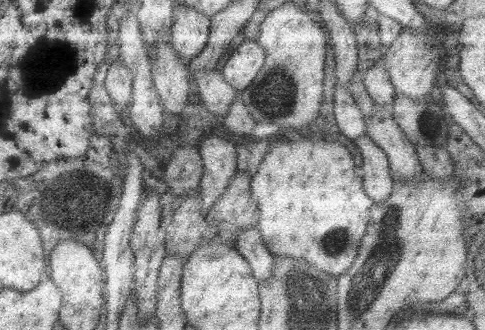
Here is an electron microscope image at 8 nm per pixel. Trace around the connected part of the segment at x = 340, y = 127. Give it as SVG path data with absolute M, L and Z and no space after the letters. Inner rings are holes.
M337 84L333 91L332 116L338 132L345 138L353 141L357 137L366 136L363 116L353 97Z

